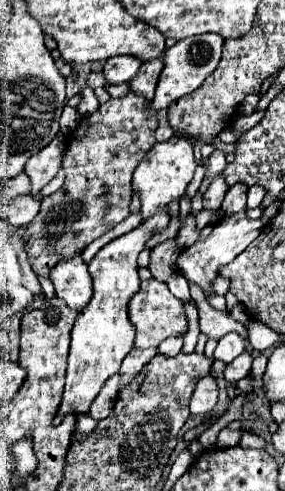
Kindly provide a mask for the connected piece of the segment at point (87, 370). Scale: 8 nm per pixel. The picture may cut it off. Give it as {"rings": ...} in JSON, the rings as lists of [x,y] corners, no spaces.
{"rings":[[[161,209],[151,219],[143,221],[137,229],[107,243],[89,263],[89,273],[93,277],[93,297],[79,311],[71,331],[67,383],[65,383],[61,407],[53,419],[55,423],[61,423],[65,415],[89,413],[93,399],[99,395],[107,379],[119,373],[121,361],[133,349],[135,329],[127,317],[127,305],[129,305],[129,299],[139,291],[139,283],[141,283],[137,275],[137,255],[145,247],[145,241],[151,237],[151,233],[155,229],[163,229],[167,223],[169,223],[169,213]]]}

